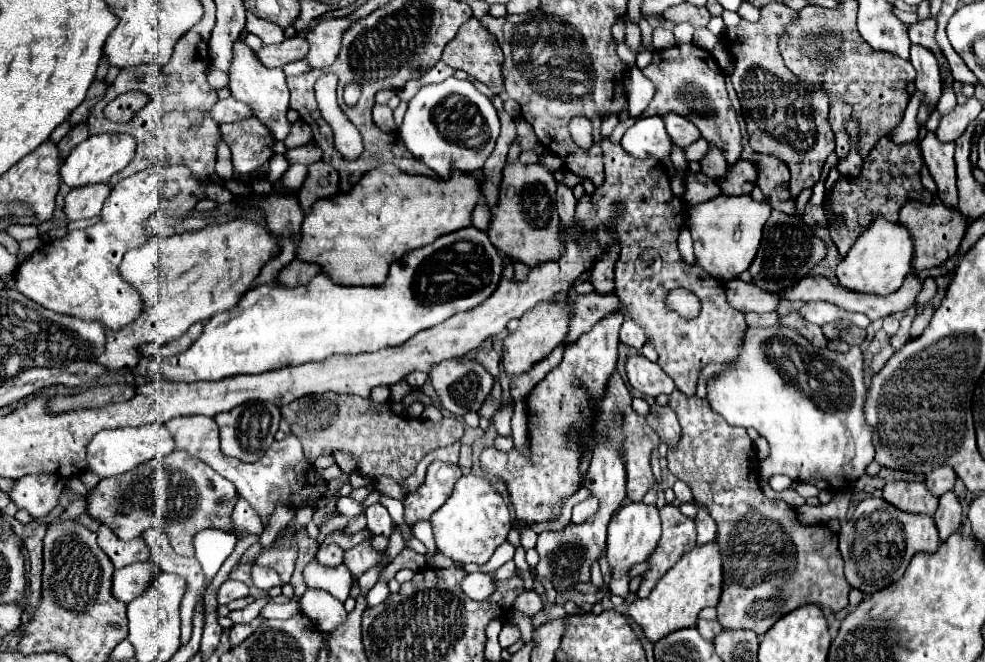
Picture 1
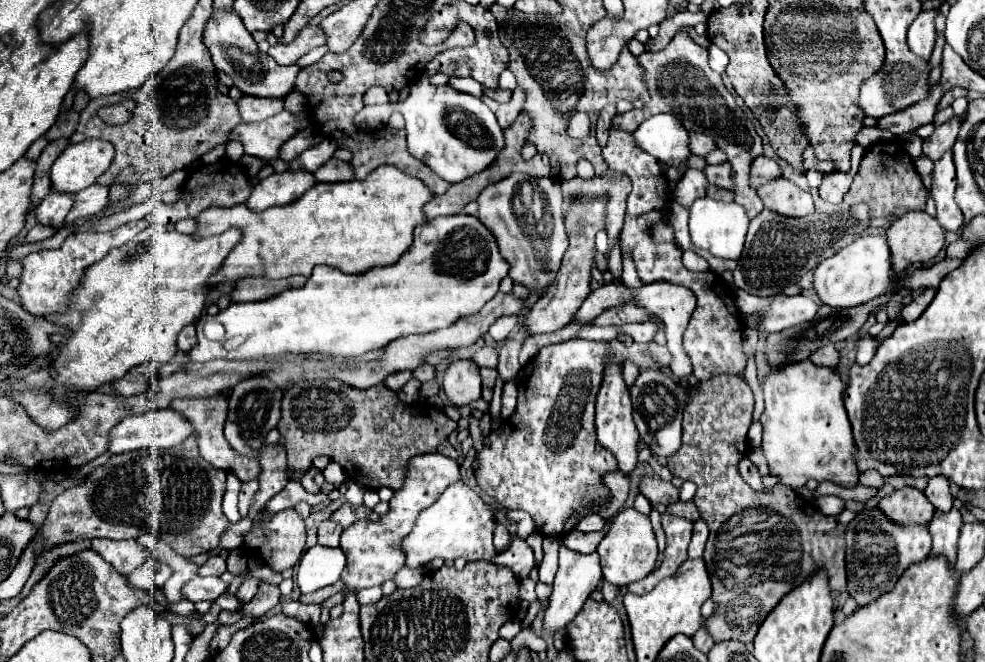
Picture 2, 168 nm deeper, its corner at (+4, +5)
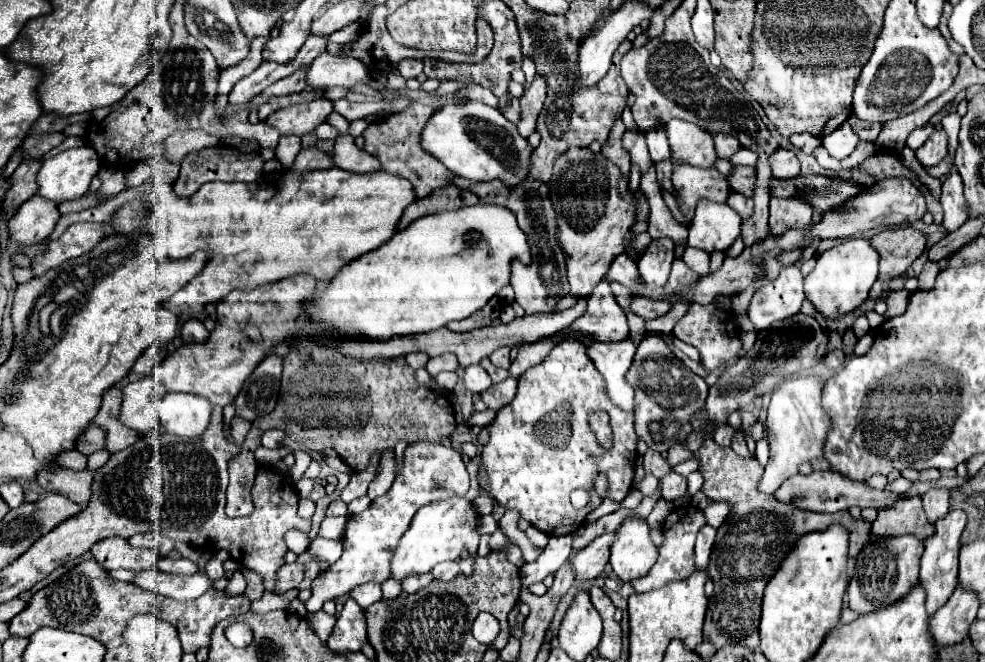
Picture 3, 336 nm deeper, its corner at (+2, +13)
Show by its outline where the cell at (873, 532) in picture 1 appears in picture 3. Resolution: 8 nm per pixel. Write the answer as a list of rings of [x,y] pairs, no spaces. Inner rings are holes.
[[[877,536],[867,540],[861,554],[855,558],[853,578],[849,580],[849,608],[857,614],[865,614],[903,598],[919,578],[923,548],[923,540],[917,540],[917,536]]]

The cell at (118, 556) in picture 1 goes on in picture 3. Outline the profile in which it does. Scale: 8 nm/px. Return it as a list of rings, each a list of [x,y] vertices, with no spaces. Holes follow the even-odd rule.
[[[111,536],[105,538],[91,548],[93,558],[105,568],[105,570],[117,570],[117,568],[127,568],[127,570],[147,570],[156,566],[159,554],[149,548],[135,548],[129,544],[129,540],[121,536]]]

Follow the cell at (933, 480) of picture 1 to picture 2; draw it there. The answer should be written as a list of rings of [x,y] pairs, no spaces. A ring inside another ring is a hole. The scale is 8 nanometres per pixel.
[[[943,476],[931,478],[923,492],[925,492],[927,500],[935,506],[935,510],[941,510],[941,512],[949,512],[951,510],[953,496],[949,492],[949,480],[947,478],[943,478]]]

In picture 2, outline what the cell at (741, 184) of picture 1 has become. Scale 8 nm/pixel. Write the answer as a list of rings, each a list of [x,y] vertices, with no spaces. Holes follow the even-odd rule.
[[[759,156],[755,160],[755,164],[751,166],[751,186],[755,186],[755,188],[759,188],[779,176],[783,176],[783,170],[779,168],[779,164],[775,160],[771,160],[767,156]]]

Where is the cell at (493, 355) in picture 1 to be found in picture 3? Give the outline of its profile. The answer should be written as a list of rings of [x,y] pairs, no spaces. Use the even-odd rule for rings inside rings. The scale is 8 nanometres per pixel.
[[[499,348],[499,350],[495,350],[491,356],[489,356],[489,360],[495,364],[495,366],[499,366],[499,368],[509,368],[509,348]]]

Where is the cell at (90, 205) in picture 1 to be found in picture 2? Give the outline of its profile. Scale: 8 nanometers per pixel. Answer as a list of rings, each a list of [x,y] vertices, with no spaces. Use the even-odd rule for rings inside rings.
[[[49,192],[35,210],[37,224],[53,226],[59,230],[65,224],[71,206],[73,206],[73,196],[63,196],[61,192]]]

